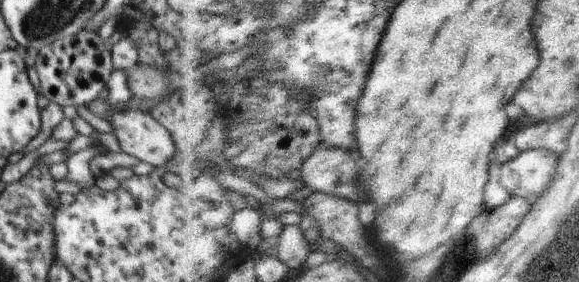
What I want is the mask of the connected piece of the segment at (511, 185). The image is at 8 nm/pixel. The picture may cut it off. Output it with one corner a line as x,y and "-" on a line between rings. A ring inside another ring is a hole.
546,148
528,150
505,163
501,183
510,197
541,199
558,175
562,155

